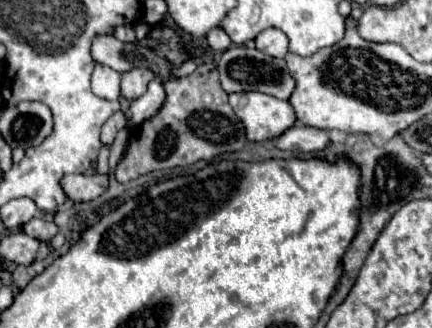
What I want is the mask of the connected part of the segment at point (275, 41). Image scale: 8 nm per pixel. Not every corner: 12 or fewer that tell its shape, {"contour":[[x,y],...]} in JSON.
{"contour":[[265,29],[255,45],[271,57],[285,57],[287,35]]}

